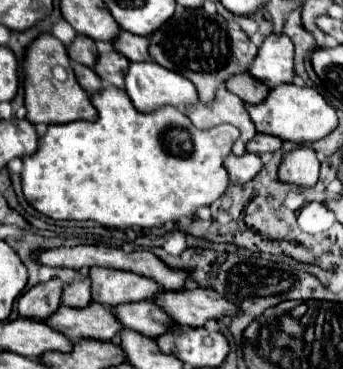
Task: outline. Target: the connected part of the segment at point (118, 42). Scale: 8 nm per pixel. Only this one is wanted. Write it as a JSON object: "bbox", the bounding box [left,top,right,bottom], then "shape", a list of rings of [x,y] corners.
{"bbox":[112,30,152,62],"shape":[[[120,30],[120,34],[112,40],[112,46],[120,54],[124,54],[130,62],[152,60],[152,58],[148,58],[148,38],[144,38],[144,36],[136,36],[126,30]]]}

